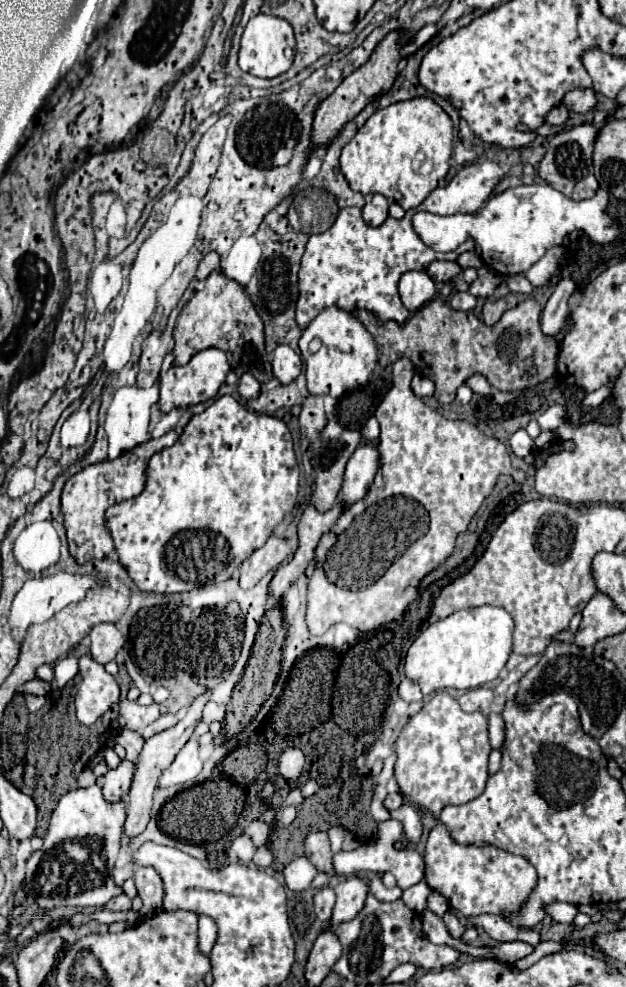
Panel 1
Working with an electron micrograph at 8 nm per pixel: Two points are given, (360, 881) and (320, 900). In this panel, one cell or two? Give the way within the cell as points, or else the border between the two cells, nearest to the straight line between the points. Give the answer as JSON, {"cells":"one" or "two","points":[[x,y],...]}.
{"cells":"two","points":[[329,923],[332,919],[333,909],[337,900],[333,886]]}

